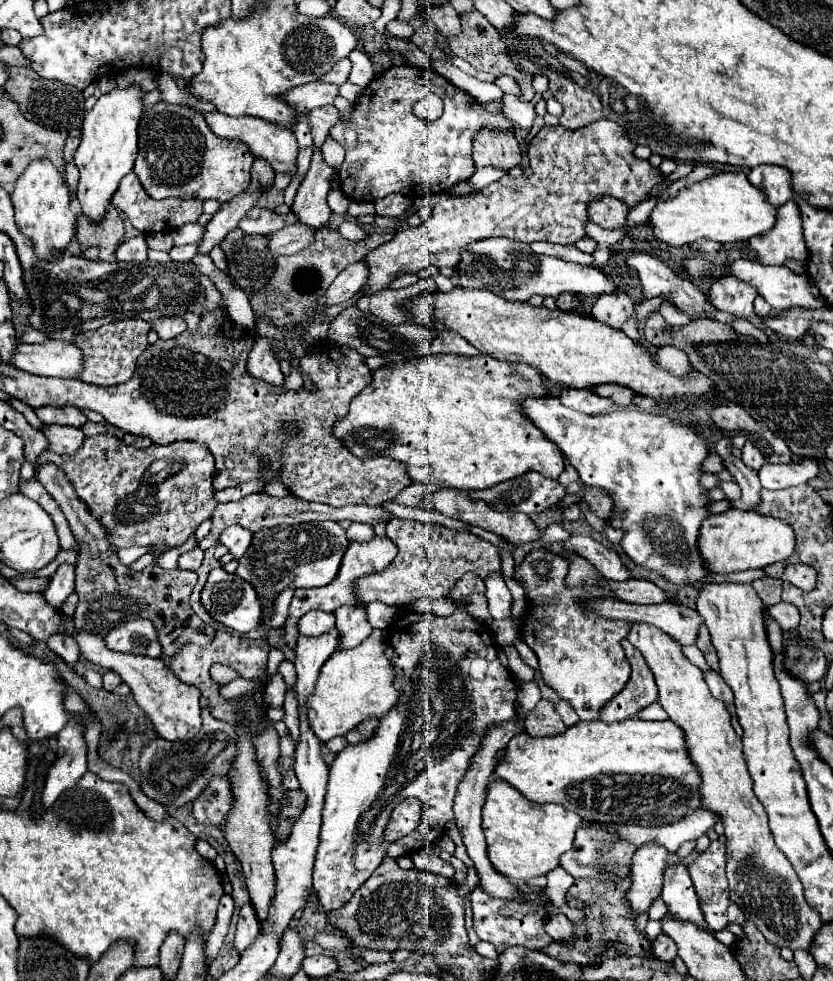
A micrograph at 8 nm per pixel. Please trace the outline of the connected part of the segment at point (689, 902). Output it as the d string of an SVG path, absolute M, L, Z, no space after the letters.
M679 861L679 865L669 865L665 869L665 885L663 885L661 899L665 901L667 909L671 909L671 913L675 917L679 917L681 921L691 921L699 929L709 931L707 923L703 919L689 871L681 861Z

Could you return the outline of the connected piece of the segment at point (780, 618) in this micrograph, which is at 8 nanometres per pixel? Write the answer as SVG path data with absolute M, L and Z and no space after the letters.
M781 601L777 605L771 605L771 607L767 607L767 613L779 623L779 627L783 631L793 631L799 625L799 611L791 603Z

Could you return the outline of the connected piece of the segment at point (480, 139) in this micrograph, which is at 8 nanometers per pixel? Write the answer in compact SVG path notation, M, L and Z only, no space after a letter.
M479 129L475 135L475 145L473 145L473 161L477 167L499 167L499 169L513 169L521 165L521 149L515 139L515 133L511 129Z

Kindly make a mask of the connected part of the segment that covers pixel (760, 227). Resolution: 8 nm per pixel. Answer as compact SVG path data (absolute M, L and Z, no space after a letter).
M715 173L679 189L671 199L659 199L647 221L653 229L653 237L669 247L691 245L697 239L735 243L767 233L775 225L775 211L777 209L765 201L763 191L749 183L745 173Z

